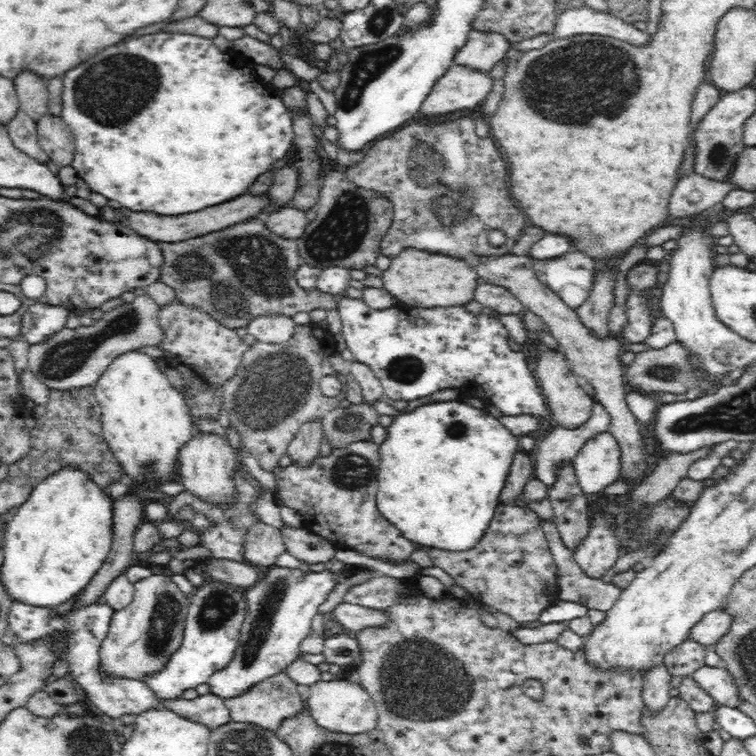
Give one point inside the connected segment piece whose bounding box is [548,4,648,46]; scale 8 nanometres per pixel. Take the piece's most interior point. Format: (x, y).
(575, 21)

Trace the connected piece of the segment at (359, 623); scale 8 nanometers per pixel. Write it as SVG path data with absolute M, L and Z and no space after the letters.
M344 602L334 608L334 618L343 628L355 633L371 625L382 625L386 621L386 615L381 610Z

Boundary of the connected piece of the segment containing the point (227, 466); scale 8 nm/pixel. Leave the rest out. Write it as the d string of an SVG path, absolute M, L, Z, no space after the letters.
M198 435L192 436L192 440L186 443L186 448L181 454L181 467L179 470L182 476L182 483L187 492L194 496L200 503L207 504L207 507L214 507L214 510L228 511L238 506L238 496L241 490L238 489L236 480L236 466L238 465L237 454L220 435Z

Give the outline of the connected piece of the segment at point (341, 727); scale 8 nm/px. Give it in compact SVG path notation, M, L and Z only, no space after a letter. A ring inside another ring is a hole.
M340 677L329 681L320 680L309 686L306 704L311 718L323 730L347 735L364 735L377 728L378 711L370 693L366 692L360 683L353 683Z

